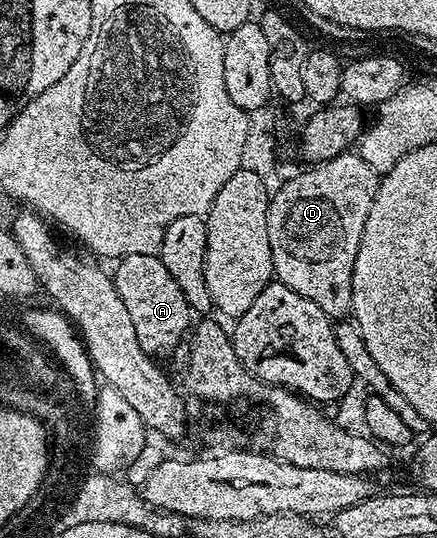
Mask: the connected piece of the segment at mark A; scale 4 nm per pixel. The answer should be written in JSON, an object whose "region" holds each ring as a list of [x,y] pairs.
{"region":[[[158,254],[124,255],[114,264],[114,267],[113,278],[116,291],[120,294],[125,307],[129,309],[130,320],[133,321],[134,328],[137,329],[137,341],[141,341],[141,349],[145,349],[145,353],[149,356],[160,357],[159,355],[169,354],[179,342],[180,346],[184,342],[185,336],[192,330],[193,312],[185,301],[185,293],[181,293],[181,285],[177,285],[177,281],[173,281],[172,274],[169,273],[169,269],[165,269]]]}

